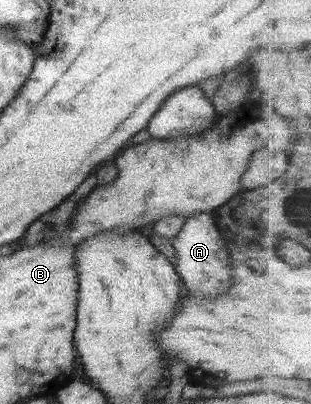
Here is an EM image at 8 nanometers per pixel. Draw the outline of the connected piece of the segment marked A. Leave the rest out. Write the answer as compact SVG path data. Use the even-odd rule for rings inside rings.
M211 213L187 218L177 236L172 237L171 243L175 255L173 267L184 291L187 293L191 291L195 297L213 301L217 295L221 295L229 287L231 283L230 253L226 240L214 226Z

